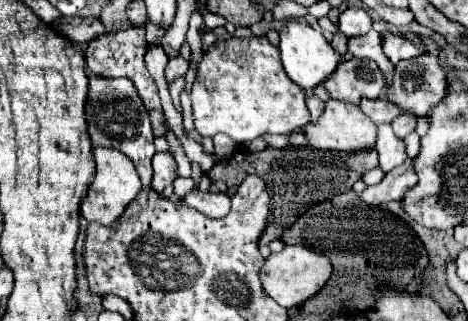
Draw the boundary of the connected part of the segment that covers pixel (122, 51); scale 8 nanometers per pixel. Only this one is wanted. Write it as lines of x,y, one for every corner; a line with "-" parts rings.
134,26
130,30
124,32
106,32
102,36
96,36
94,40
88,42
86,48
86,66
92,74
100,74
106,78
130,78
132,82
136,82
138,94
146,104
146,110
150,114
152,120
152,128
154,128
154,136
166,136
168,128
166,128
166,118
164,118
164,110
160,106
160,96
158,96
158,88
154,84
154,80
150,78
146,66
144,66
144,54
148,50
148,42
146,42
146,30
142,26

